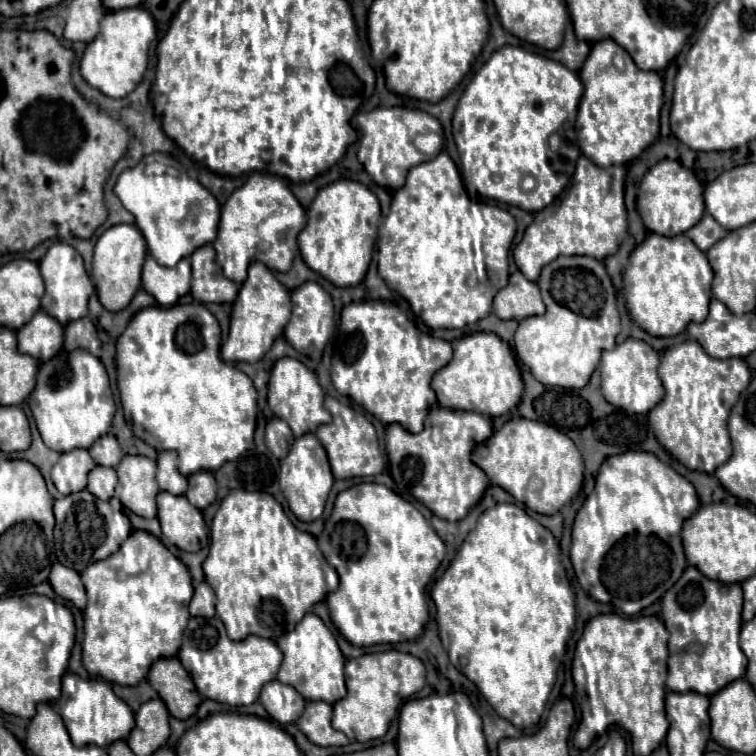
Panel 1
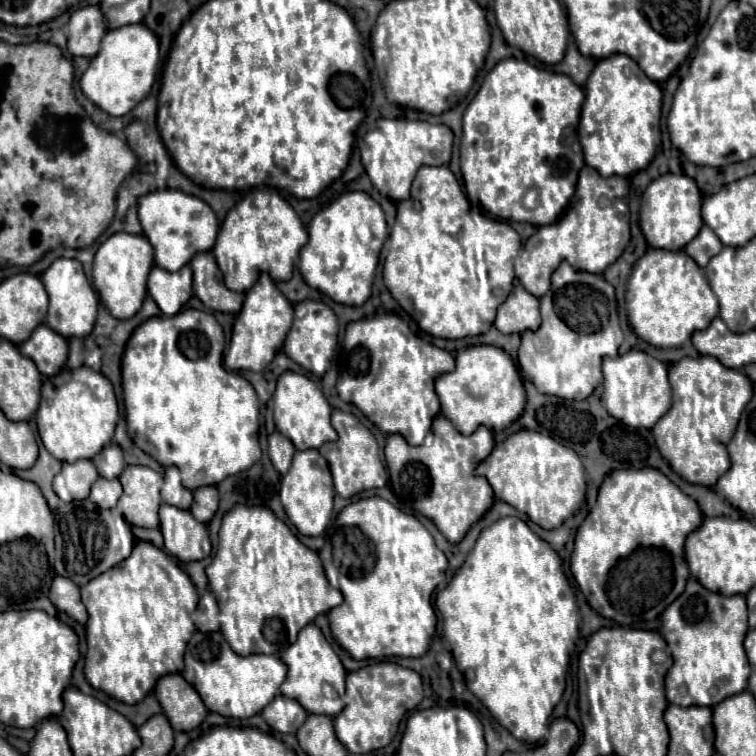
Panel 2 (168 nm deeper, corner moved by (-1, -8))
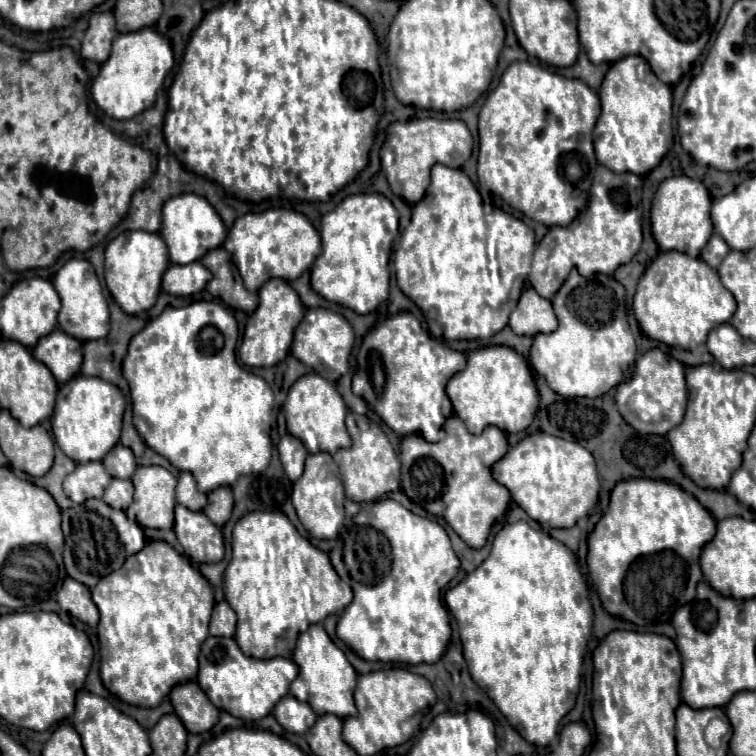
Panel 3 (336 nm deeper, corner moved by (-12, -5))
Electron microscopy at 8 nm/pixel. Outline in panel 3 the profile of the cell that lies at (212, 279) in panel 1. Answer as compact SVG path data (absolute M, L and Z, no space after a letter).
M224 247L208 251L200 261L214 275L206 285L206 289L212 297L216 297L218 301L222 301L224 305L228 305L232 309L240 309L246 313L252 313L252 309L256 309L258 295L250 293L244 287L238 271L232 263L232 255Z

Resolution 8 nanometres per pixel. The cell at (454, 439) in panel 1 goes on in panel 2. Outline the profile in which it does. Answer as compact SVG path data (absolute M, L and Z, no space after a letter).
M435 416L431 436L421 446L409 446L401 434L391 434L387 436L385 446L391 488L399 500L411 504L413 510L433 520L439 532L451 544L457 544L493 506L493 490L489 482L473 474L477 464L492 451L493 444L493 434L485 426L479 426L471 436L463 436L445 416Z

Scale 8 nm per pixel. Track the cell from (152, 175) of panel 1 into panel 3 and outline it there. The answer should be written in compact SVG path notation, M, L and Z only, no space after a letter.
M182 193L182 195L170 197L164 203L160 235L168 245L170 261L178 265L188 265L192 261L202 259L204 253L208 253L210 249L220 247L226 239L226 227L220 215L216 213L216 209L206 201L206 197L196 193Z

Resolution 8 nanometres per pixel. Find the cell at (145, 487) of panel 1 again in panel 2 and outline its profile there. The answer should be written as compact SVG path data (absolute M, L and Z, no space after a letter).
M127 466L119 482L123 484L123 494L117 502L117 510L133 526L159 528L157 510L161 506L161 484L163 476L149 466Z

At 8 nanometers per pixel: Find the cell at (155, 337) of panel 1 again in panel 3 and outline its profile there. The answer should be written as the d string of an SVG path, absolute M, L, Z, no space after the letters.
M198 301L180 309L174 307L166 307L156 319L152 319L138 335L132 337L130 347L128 347L128 355L122 363L122 371L124 377L130 385L130 395L132 395L132 409L134 409L134 417L132 423L136 427L136 431L140 433L140 437L148 443L148 447L152 447L156 453L160 453L162 457L166 457L178 471L190 471L196 479L196 485L202 493L210 493L212 489L218 487L230 487L240 475L250 475L250 473L262 473L268 463L270 463L270 453L272 453L272 441L270 441L270 417L272 417L272 405L274 405L274 395L272 389L268 387L268 383L258 377L252 375L252 372L242 367L234 351L238 343L239 330L236 319L232 315L232 311L224 305L218 305L214 301Z

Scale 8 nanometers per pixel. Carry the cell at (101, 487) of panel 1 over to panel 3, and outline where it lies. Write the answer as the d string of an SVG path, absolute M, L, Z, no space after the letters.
M112 479L104 489L104 501L114 509L126 509L132 503L132 481L130 479Z

